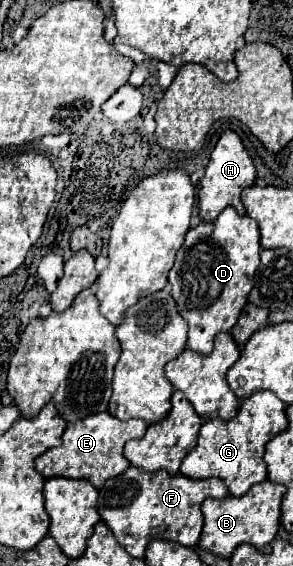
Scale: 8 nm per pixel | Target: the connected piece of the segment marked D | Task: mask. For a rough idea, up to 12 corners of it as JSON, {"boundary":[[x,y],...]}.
{"boundary":[[225,208],[169,272],[189,350],[209,354],[253,288],[257,222]]}

